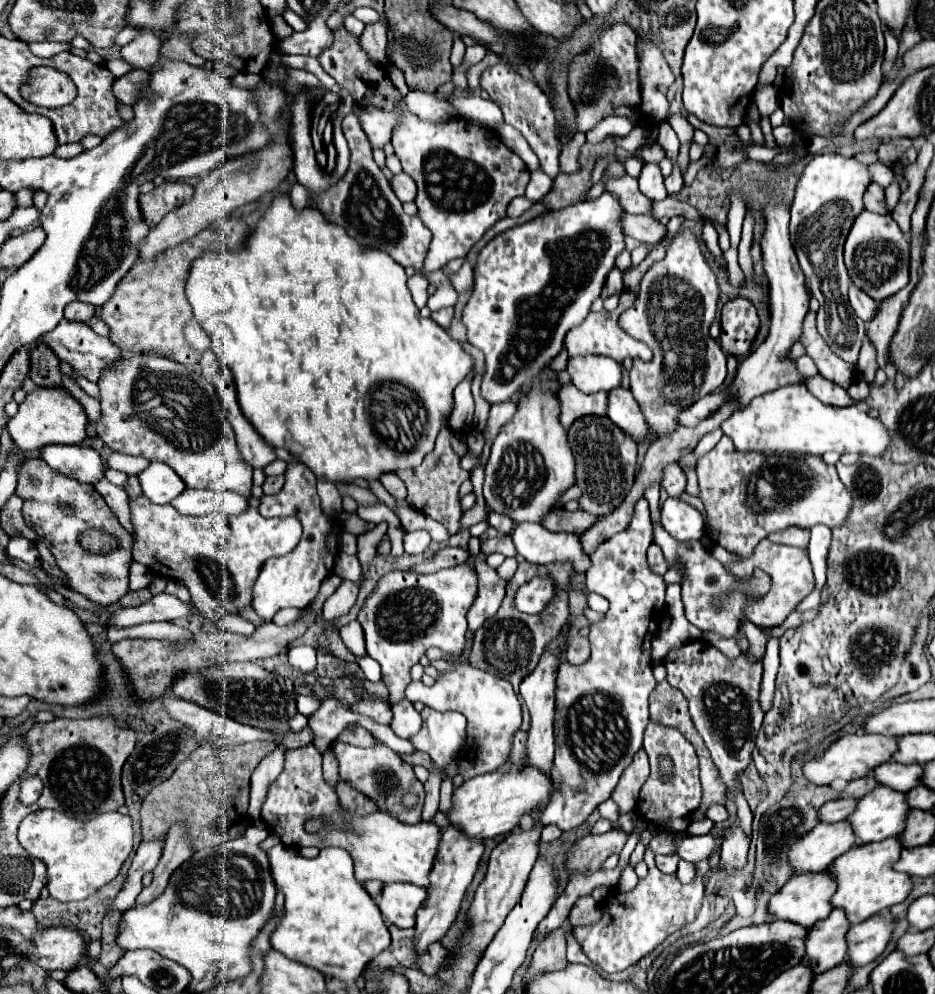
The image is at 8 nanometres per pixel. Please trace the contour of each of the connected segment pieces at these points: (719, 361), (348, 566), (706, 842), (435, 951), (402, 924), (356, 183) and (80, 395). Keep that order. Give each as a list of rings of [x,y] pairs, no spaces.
[[[688,229],[688,231],[680,231],[674,237],[666,257],[654,263],[646,271],[646,275],[642,277],[640,293],[638,293],[638,299],[634,301],[634,307],[620,315],[620,327],[636,341],[646,343],[654,353],[652,361],[648,363],[632,363],[630,391],[656,435],[670,433],[672,429],[676,429],[678,425],[676,413],[692,405],[700,397],[716,391],[726,379],[726,355],[720,349],[720,343],[708,335],[708,329],[716,317],[718,299],[720,299],[720,287],[718,287],[716,273],[706,261],[696,233]]]
[[[340,553],[336,557],[336,565],[332,569],[338,577],[342,579],[350,579],[350,581],[360,581],[362,577],[362,569],[360,569],[360,563],[356,559],[356,555],[346,555],[346,553]]]
[[[702,835],[702,837],[678,837],[678,839],[674,839],[674,853],[680,859],[684,859],[684,861],[696,863],[696,861],[702,861],[702,859],[710,857],[720,843],[722,843],[722,839],[716,841],[710,835]]]
[[[436,943],[436,945],[430,945],[428,951],[418,953],[416,955],[416,963],[418,963],[418,967],[420,967],[422,973],[426,973],[426,975],[432,977],[432,975],[436,975],[440,971],[446,955],[448,955],[448,951],[440,943]]]
[[[408,883],[384,885],[378,901],[382,915],[400,929],[416,925],[416,909],[426,899],[426,889]]]
[[[350,113],[344,119],[342,131],[350,147],[348,173],[344,173],[344,177],[336,185],[332,185],[332,189],[326,189],[324,193],[316,195],[316,207],[332,223],[346,227],[348,235],[364,247],[382,249],[402,267],[412,265],[416,271],[420,271],[422,261],[428,253],[432,233],[424,227],[424,223],[418,217],[410,217],[404,213],[400,199],[394,195],[392,187],[388,185],[388,179],[372,159],[370,141],[354,113]]]
[[[64,375],[64,387],[82,403],[82,407],[84,407],[84,411],[86,411],[86,415],[88,415],[88,419],[92,421],[92,423],[96,423],[96,421],[100,421],[100,403],[96,401],[96,399],[92,399],[90,395],[86,395],[78,385],[76,385],[76,381],[74,379],[70,379],[70,377],[66,377]]]

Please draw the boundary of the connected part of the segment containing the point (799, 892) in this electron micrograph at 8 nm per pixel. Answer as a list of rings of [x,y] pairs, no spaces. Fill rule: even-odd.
[[[828,871],[792,875],[788,879],[788,883],[770,897],[768,915],[770,915],[770,919],[784,919],[784,921],[792,921],[792,923],[798,923],[804,927],[812,927],[816,921],[822,921],[832,911],[830,897],[834,891],[836,891],[836,883]]]

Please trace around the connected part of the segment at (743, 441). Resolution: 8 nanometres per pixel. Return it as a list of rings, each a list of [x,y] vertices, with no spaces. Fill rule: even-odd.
[[[802,383],[754,397],[748,407],[732,413],[720,429],[734,441],[736,449],[764,453],[766,457],[772,453],[824,455],[826,451],[880,455],[890,443],[886,427],[878,419],[868,417],[862,407],[824,405]]]

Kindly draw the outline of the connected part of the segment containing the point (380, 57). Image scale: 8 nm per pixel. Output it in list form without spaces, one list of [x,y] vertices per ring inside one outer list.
[[[382,15],[376,23],[366,25],[360,37],[360,43],[370,55],[370,59],[376,61],[376,65],[384,65],[384,67],[386,67],[386,59],[384,59],[386,41],[388,41],[388,23],[386,23],[386,17]]]

